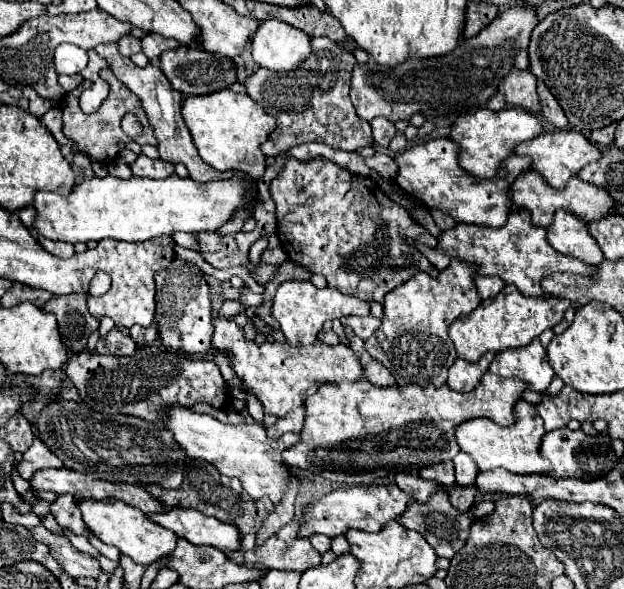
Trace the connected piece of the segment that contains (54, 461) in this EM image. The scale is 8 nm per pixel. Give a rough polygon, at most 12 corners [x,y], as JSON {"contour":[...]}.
{"contour":[[41,439],[23,453],[17,471],[29,481],[43,467],[63,467],[63,461]]}

